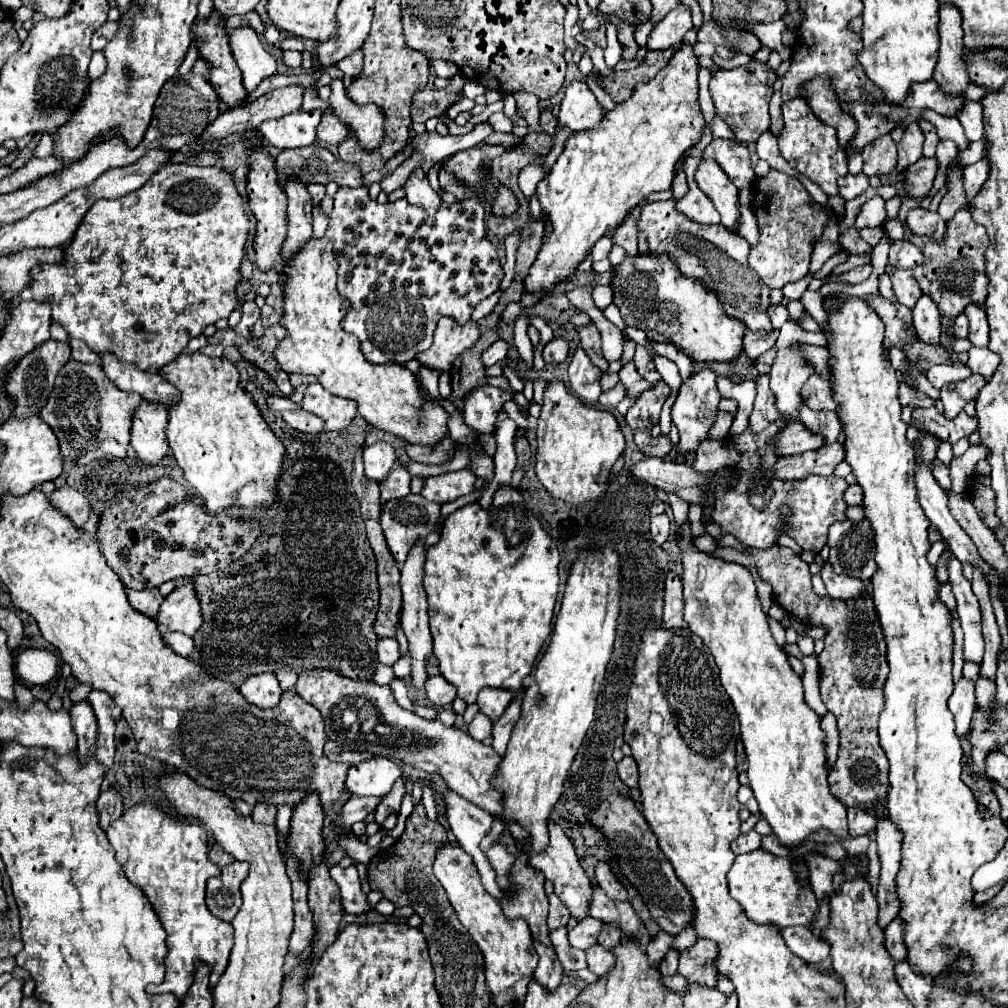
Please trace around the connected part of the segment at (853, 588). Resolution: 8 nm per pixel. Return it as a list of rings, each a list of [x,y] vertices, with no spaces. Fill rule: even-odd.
[[[824,563],[820,575],[828,589],[828,595],[834,599],[850,601],[850,599],[858,599],[866,593],[866,585],[860,579],[854,579],[848,575],[836,575],[834,569],[830,567],[830,563]]]

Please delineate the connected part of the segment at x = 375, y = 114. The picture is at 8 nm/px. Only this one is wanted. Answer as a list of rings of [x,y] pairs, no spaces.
[[[340,79],[332,81],[330,105],[334,107],[336,115],[346,125],[352,127],[352,131],[358,137],[358,143],[366,151],[372,151],[382,143],[384,115],[382,115],[378,105],[356,105],[354,101],[350,101],[348,95],[346,95],[346,87],[342,85]]]

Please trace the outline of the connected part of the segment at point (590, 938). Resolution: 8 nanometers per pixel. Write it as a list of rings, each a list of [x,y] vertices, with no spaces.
[[[594,917],[582,919],[582,921],[578,921],[578,925],[572,931],[568,931],[568,941],[572,943],[574,949],[588,949],[590,945],[596,943],[600,929],[602,929],[600,919],[594,919]]]

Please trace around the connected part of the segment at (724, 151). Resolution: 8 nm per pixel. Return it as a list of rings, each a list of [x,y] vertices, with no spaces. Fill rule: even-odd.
[[[712,139],[712,143],[704,149],[704,157],[716,159],[738,189],[752,187],[754,169],[744,143],[736,143],[734,139]]]

